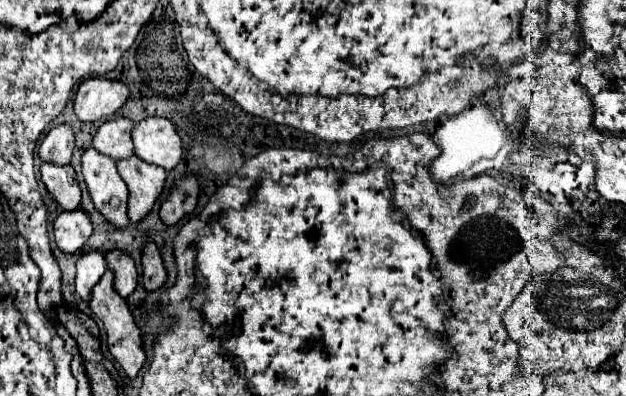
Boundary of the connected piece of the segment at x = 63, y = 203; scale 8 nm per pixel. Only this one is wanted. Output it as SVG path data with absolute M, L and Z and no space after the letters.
M51 163L41 165L41 181L59 211L75 211L81 205L81 189L75 181L75 171L71 165L59 167Z

